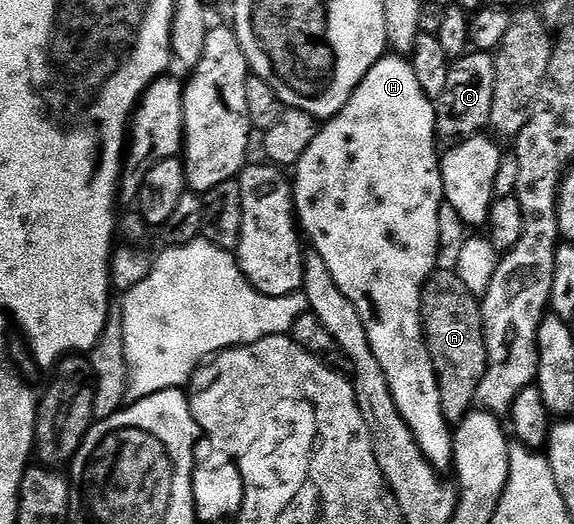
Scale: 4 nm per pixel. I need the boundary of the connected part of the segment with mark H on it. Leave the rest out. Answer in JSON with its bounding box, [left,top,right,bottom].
[292,53,454,473]

